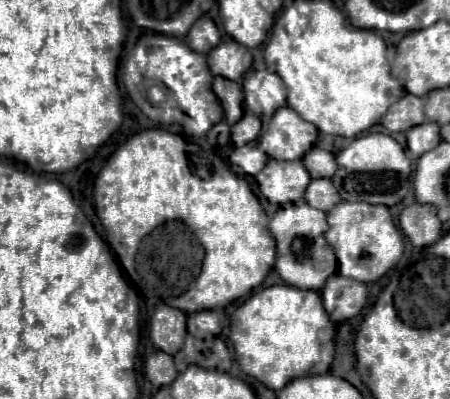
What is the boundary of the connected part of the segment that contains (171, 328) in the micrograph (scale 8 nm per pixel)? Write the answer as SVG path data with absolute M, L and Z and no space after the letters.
M166 305L156 307L150 319L152 343L160 351L174 355L182 349L184 337L186 337L186 315L174 307L166 307Z

